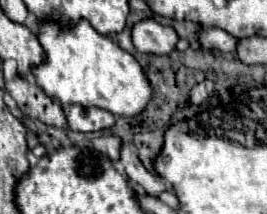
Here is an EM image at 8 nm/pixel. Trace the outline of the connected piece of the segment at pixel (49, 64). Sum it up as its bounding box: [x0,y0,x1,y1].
[32,20,150,116]

